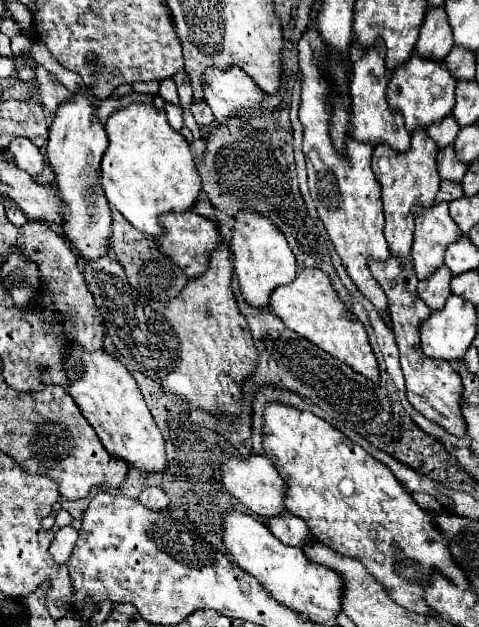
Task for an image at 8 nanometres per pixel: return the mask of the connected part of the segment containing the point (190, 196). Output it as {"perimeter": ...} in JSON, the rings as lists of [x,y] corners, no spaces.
{"perimeter":[[[133,103],[115,111],[107,119],[105,131],[109,147],[101,161],[101,185],[111,207],[135,229],[155,239],[161,237],[165,229],[159,225],[159,215],[189,211],[201,193],[201,177],[189,143],[171,129],[165,111],[147,103]]]}

